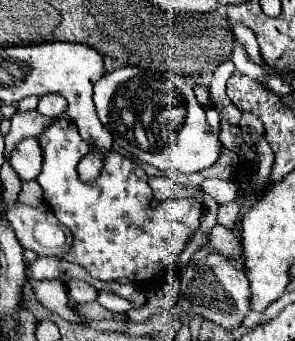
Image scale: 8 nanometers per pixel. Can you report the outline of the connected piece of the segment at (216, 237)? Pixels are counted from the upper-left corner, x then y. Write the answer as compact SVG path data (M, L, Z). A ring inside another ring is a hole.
M221 225L213 227L213 231L209 235L209 245L213 245L211 247L213 253L225 255L225 257L233 257L235 255L235 257L243 259L241 257L241 243L237 241L237 235L233 231L221 227Z

